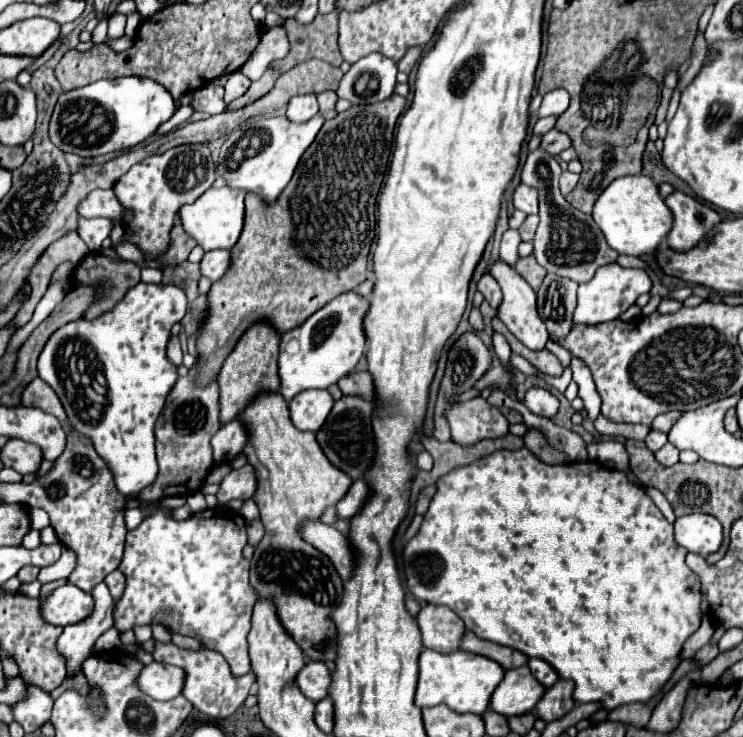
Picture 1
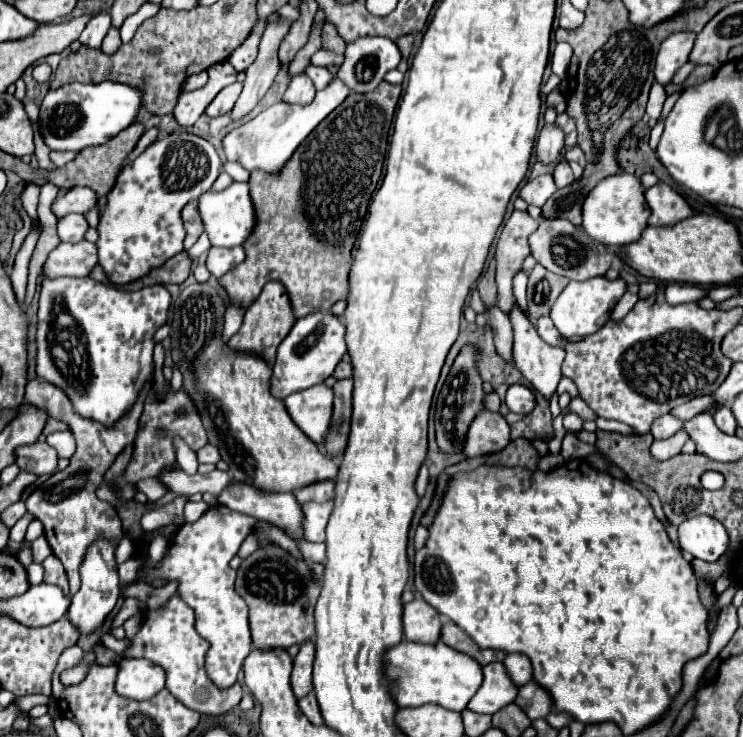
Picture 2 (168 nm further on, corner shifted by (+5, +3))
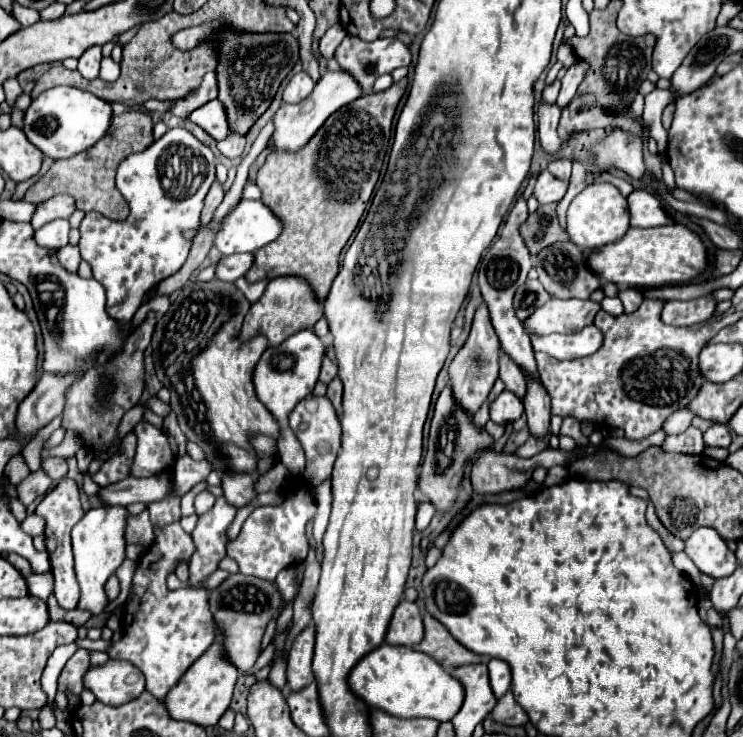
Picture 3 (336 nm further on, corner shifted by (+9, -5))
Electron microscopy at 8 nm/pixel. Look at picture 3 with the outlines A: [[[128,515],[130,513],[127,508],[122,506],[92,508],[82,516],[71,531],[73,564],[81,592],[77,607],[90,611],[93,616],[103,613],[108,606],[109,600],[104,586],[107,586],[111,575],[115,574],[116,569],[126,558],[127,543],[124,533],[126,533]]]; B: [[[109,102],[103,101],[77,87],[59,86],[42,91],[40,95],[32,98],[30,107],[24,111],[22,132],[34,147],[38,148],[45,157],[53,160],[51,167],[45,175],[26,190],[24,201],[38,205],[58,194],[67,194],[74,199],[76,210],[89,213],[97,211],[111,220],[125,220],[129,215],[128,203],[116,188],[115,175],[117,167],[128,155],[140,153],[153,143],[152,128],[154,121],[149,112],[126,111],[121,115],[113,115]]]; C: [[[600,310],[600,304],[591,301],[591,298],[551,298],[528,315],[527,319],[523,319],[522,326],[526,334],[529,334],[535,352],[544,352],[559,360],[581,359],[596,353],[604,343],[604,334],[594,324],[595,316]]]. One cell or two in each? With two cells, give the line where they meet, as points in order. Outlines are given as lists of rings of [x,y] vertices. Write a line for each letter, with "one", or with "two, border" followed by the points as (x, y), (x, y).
A: one
B: two, border (113, 115), (110, 118), (110, 128), (97, 141), (72, 156), (53, 160)
C: two, border (593, 323), (587, 324), (576, 332), (529, 335)

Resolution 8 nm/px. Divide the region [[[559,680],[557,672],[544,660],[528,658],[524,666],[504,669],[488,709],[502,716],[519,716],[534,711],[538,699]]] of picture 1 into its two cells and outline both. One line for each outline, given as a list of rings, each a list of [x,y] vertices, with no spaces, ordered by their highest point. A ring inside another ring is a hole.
[[[528,658],[526,666],[528,666],[533,677],[540,682],[544,689],[553,686],[559,680],[557,672],[554,672],[551,665],[547,664],[544,660]]]
[[[528,666],[504,669],[502,680],[495,688],[488,709],[502,716],[519,716],[534,711],[544,687],[533,677]]]

